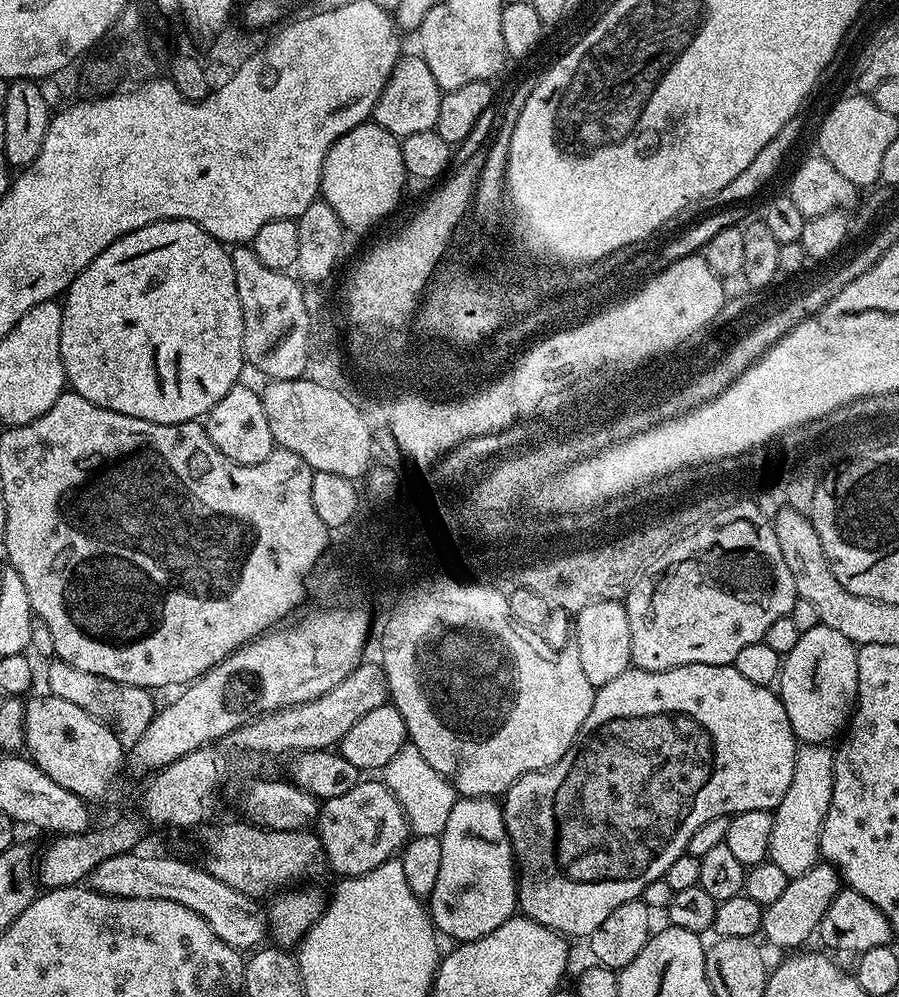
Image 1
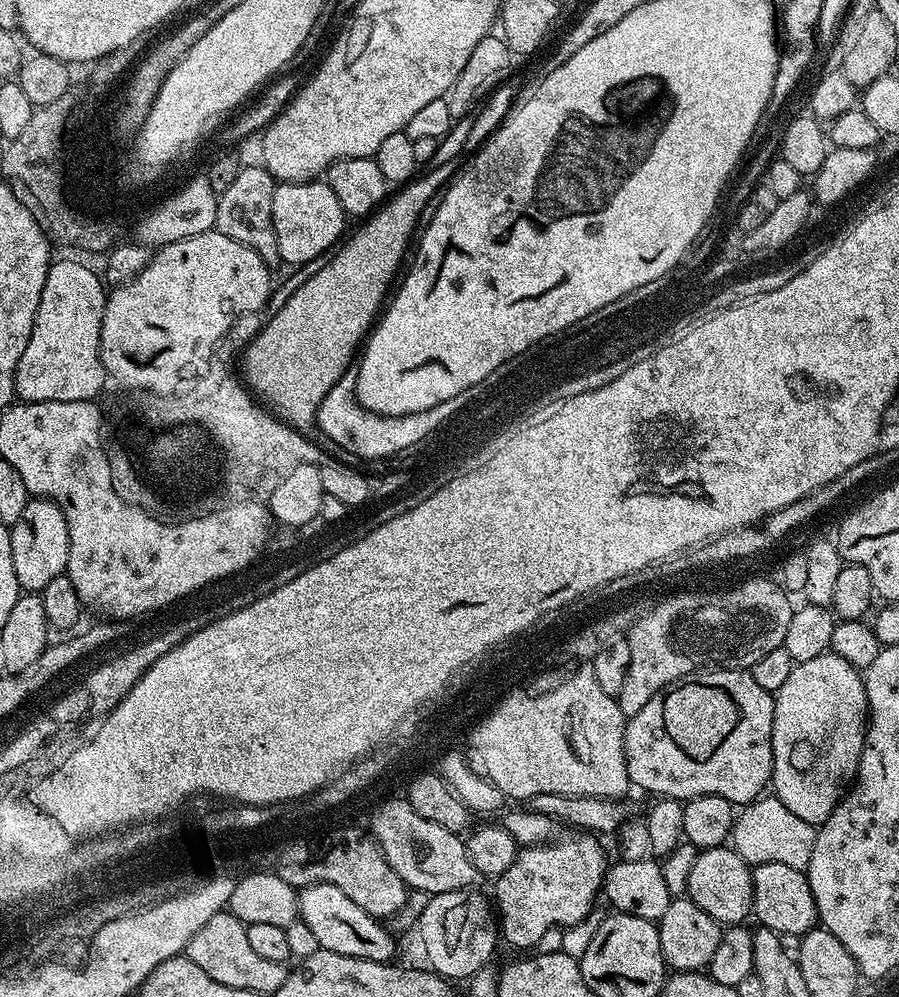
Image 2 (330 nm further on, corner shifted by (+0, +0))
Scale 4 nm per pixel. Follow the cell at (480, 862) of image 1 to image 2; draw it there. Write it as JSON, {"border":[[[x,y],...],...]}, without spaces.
{"border":[[[477,890],[463,892],[438,892],[429,899],[427,906],[422,910],[418,921],[420,940],[424,943],[424,952],[428,955],[431,971],[438,976],[443,976],[449,981],[467,981],[484,964],[493,959],[492,951],[498,944],[498,920],[494,915],[493,905]]]}

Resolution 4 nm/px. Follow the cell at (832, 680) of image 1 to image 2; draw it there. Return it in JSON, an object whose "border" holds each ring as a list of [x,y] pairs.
{"border":[[[831,650],[823,652],[810,662],[796,664],[790,678],[774,693],[774,726],[772,727],[772,778],[771,791],[802,822],[822,825],[840,805],[848,791],[862,758],[864,734],[868,730],[868,695],[864,689],[861,669],[855,668],[846,658]]]}

